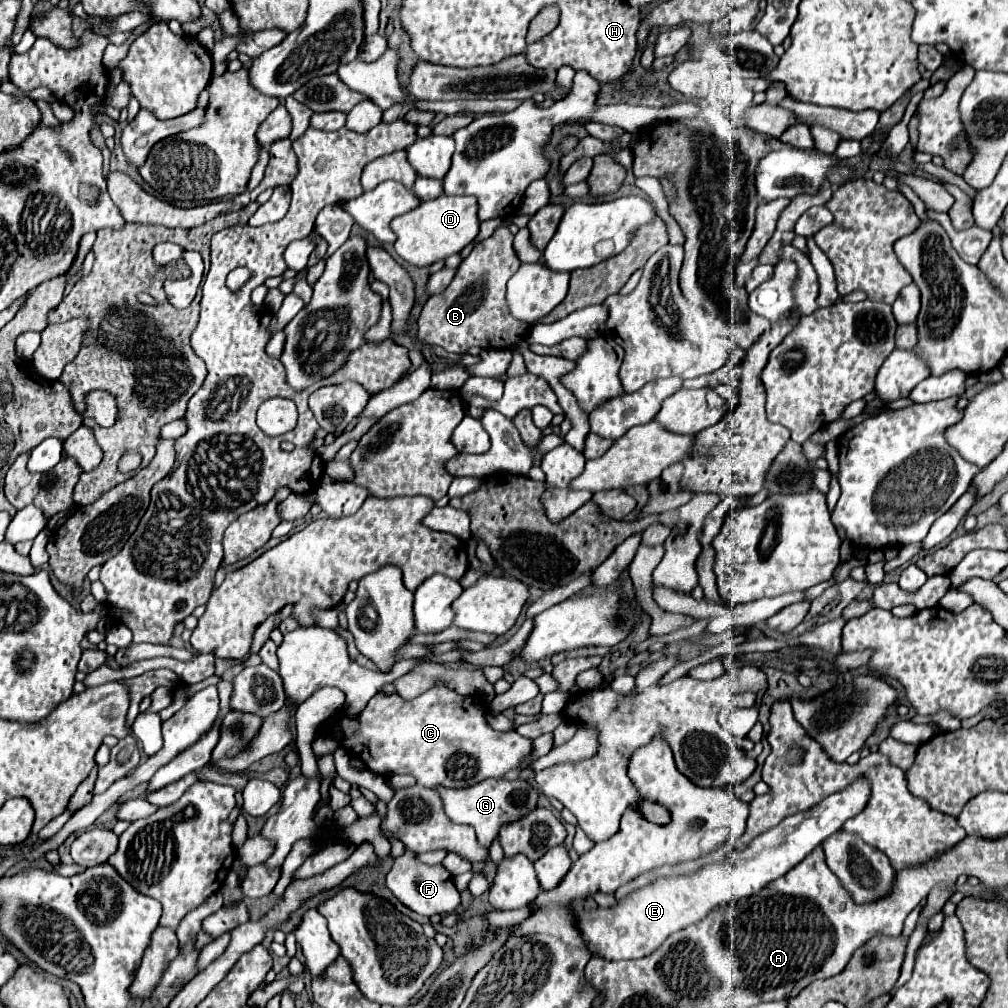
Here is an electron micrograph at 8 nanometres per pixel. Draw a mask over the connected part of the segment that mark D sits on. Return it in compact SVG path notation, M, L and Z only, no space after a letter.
M441 195L431 201L423 201L417 209L393 219L391 227L397 235L395 251L407 263L415 267L427 267L439 259L459 253L479 233L477 199L467 195Z

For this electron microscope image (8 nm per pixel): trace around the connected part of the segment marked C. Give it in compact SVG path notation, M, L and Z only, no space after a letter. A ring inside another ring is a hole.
M441 685L413 701L403 701L399 695L375 695L357 719L341 715L333 733L341 747L365 759L369 771L383 777L409 773L419 785L429 789L441 785L463 789L489 777L505 777L511 769L519 769L521 761L531 753L531 739L515 731L493 731L485 723L481 697L453 695L453 691Z

